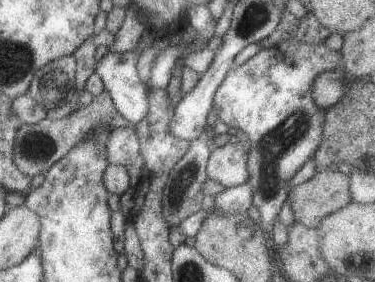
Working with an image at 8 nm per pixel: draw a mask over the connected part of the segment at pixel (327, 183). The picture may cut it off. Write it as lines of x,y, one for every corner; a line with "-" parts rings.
338,168
322,169
313,178
293,187
288,192
288,202
293,208
294,220
318,229
330,214
353,202
349,174

